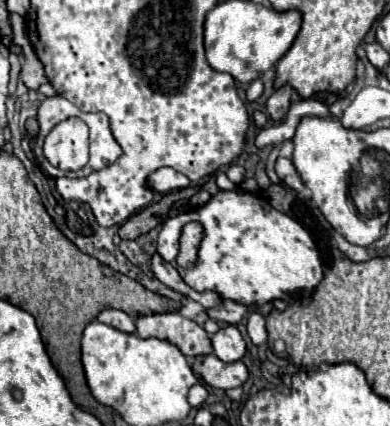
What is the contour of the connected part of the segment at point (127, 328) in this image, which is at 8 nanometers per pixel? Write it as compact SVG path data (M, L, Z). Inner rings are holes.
M107 308L107 310L103 310L103 312L97 316L97 320L103 322L103 324L109 324L109 326L121 330L121 332L127 332L127 334L133 334L133 332L135 332L135 322L133 322L133 318L131 318L129 314L125 314L125 312L121 312L121 310Z

